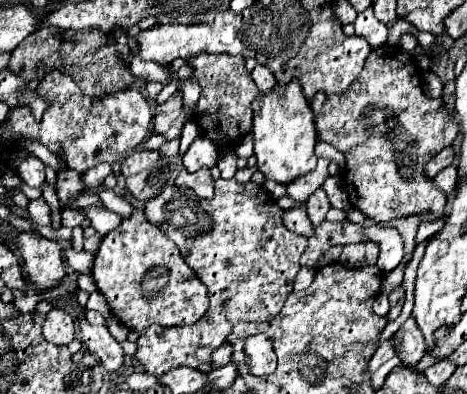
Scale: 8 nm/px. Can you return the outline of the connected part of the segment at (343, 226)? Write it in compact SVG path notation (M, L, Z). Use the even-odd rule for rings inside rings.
M324 221L322 225L314 227L314 235L308 239L308 247L302 253L300 265L306 267L316 267L318 259L326 253L328 247L332 245L346 245L346 243L362 243L362 235L360 235L362 227L352 225L350 221L342 221L342 223L330 223Z

